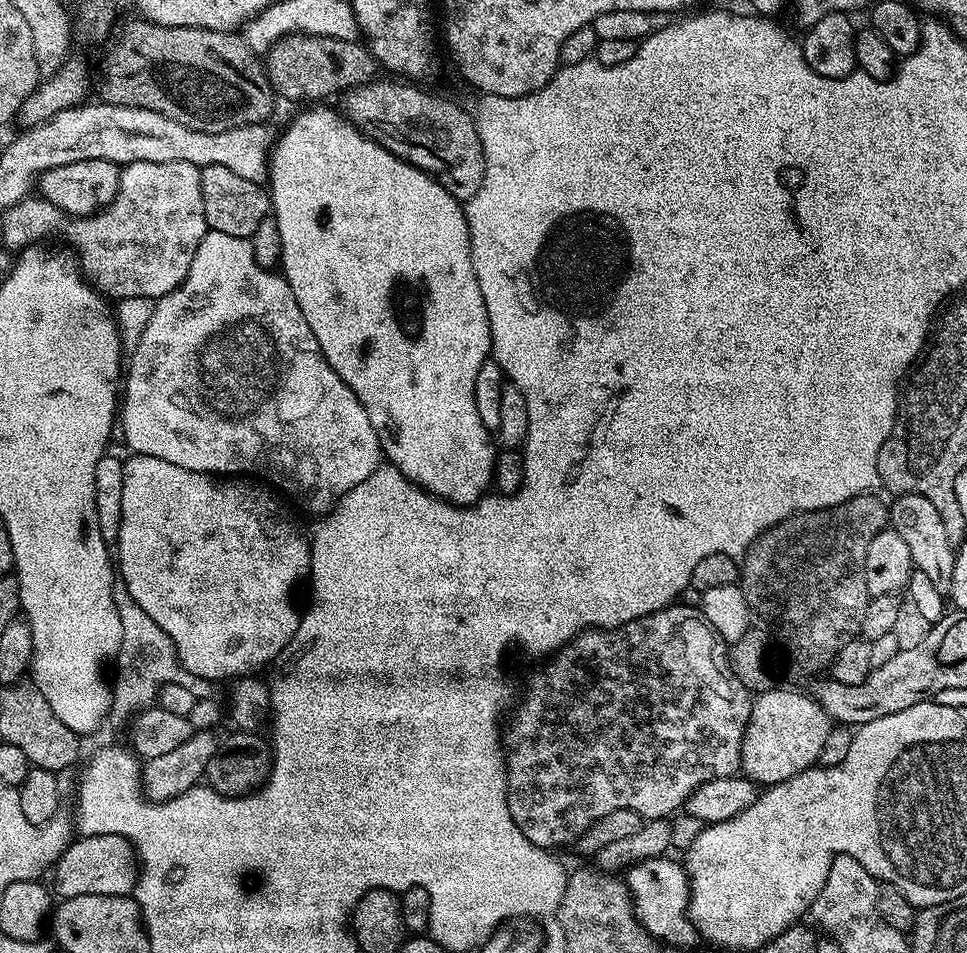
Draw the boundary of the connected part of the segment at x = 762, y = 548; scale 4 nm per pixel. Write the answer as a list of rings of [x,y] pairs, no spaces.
[[[876,494],[855,496],[837,508],[799,512],[762,533],[742,557],[738,581],[749,609],[776,623],[784,648],[800,672],[823,673],[831,669],[834,658],[846,642],[860,632],[870,599],[866,590],[866,550],[870,542],[890,524],[890,512]]]

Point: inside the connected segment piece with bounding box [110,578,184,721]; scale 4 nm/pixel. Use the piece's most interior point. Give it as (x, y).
(147, 660)

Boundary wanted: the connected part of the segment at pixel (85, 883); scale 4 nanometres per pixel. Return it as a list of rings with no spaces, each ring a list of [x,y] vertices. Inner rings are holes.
[[[118,834],[80,836],[73,839],[51,869],[51,887],[60,900],[82,898],[82,894],[127,896],[136,887],[138,861],[132,845]],[[56,887],[56,888],[55,888]]]

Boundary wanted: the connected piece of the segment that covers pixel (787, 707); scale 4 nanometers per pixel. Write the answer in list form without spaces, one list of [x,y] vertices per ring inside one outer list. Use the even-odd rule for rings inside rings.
[[[773,686],[769,692],[761,692],[753,699],[742,738],[740,772],[757,786],[786,782],[794,774],[813,767],[819,761],[826,736],[834,724],[819,702],[811,695],[803,694]]]

